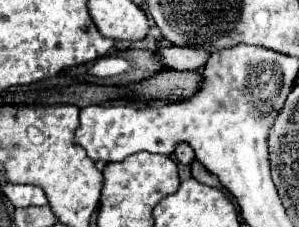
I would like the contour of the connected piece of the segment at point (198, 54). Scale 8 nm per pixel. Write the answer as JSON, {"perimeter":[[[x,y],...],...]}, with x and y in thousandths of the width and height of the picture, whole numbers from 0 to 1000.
{"perimeter":[[[565,203],[565,211],[532,211],[525,247],[565,308],[672,308],[672,291],[692,282],[706,229],[679,211]]]}

